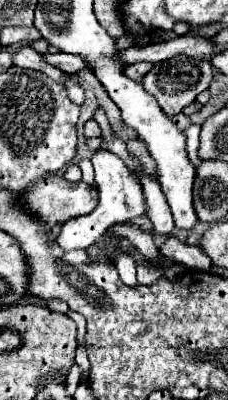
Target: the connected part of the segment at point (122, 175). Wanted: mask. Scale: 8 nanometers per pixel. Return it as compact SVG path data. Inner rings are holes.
M101 148L91 156L93 168L95 168L95 182L99 186L99 206L87 214L87 216L79 216L79 218L71 218L63 224L63 230L59 234L59 246L63 250L85 250L91 244L99 244L103 232L107 230L107 226L115 224L115 222L127 222L139 214L145 212L145 200L143 200L143 190L141 186L131 178L129 168L125 166L125 162L115 156L113 152Z

